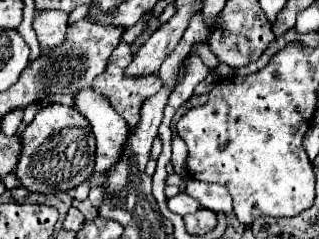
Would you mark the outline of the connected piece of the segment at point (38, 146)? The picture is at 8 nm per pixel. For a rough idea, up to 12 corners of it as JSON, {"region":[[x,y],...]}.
{"region":[[51,103],[19,137],[17,181],[61,193],[91,177],[95,139]]}

